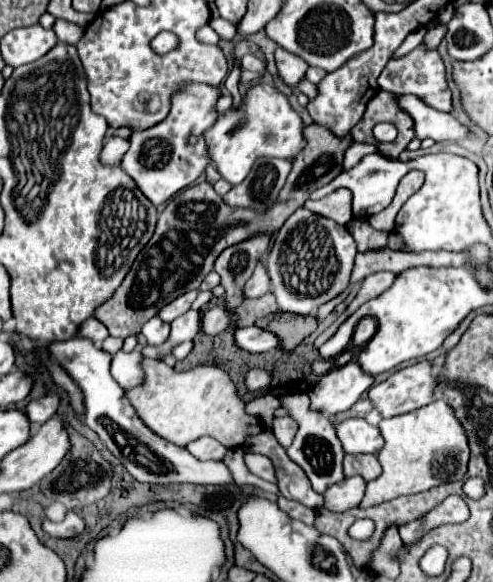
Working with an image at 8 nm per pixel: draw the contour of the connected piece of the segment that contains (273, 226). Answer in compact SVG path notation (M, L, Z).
M320 124L304 126L302 134L306 138L306 146L292 160L292 170L286 178L286 184L270 208L262 212L252 208L232 208L214 192L212 184L208 182L188 186L166 202L154 236L140 250L116 292L94 310L94 318L108 328L110 336L126 338L138 334L162 306L198 288L204 276L214 268L214 262L222 250L258 234L276 234L284 220L308 200L312 190L328 184L342 172L344 152L354 142L350 134L336 136Z

